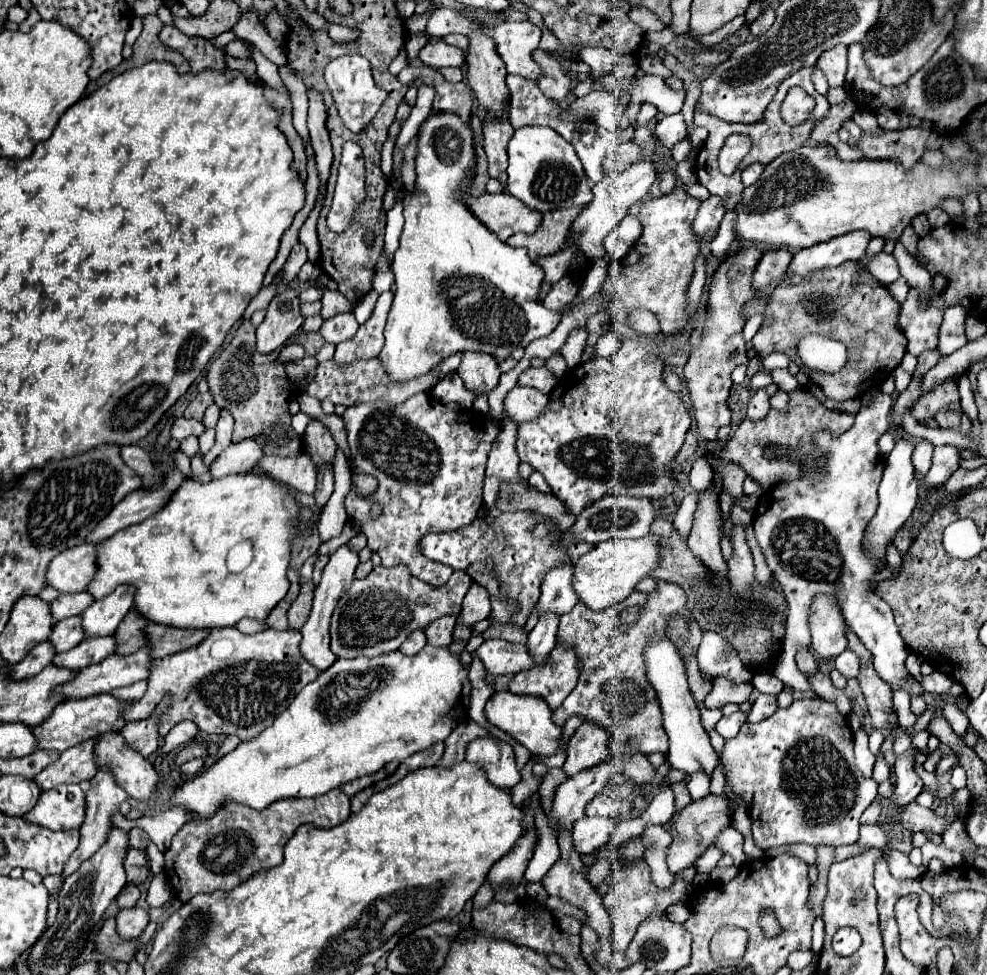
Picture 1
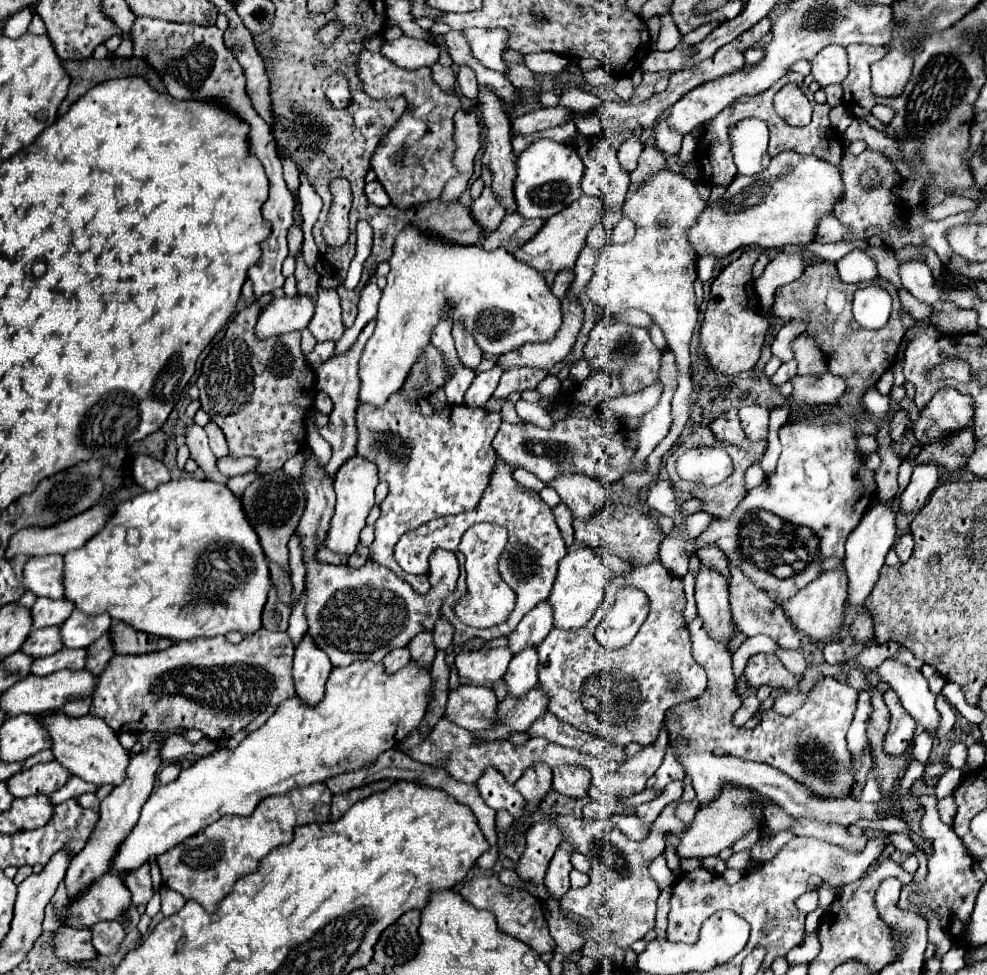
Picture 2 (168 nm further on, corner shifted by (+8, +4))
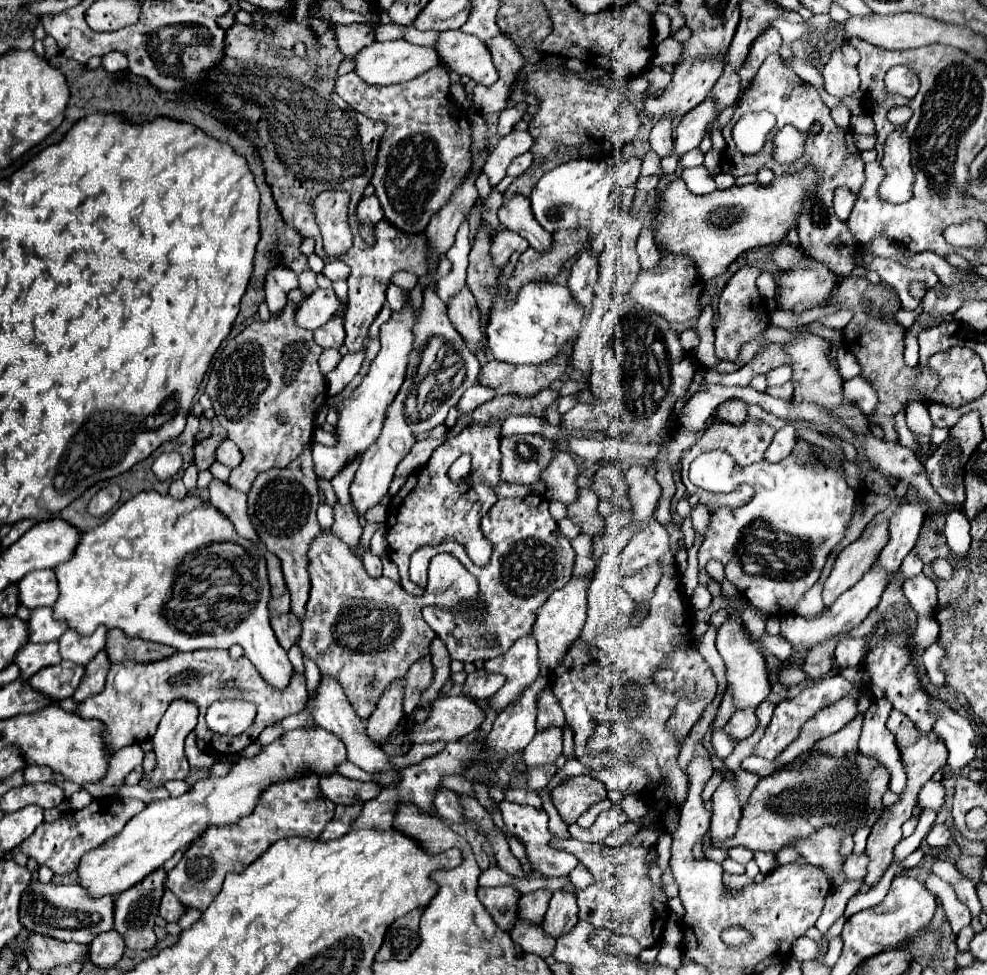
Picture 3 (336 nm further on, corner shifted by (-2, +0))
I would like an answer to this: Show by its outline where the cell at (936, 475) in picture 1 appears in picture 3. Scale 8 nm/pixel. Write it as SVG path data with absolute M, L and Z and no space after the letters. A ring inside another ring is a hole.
M921 501L917 503L905 503L893 517L891 517L891 533L893 539L883 547L879 555L879 565L887 571L889 577L895 577L903 557L913 549L919 531L925 521L925 505Z

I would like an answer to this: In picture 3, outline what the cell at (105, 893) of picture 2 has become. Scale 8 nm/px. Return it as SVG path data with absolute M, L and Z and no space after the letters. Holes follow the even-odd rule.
M31 881L31 887L23 891L19 903L19 919L27 931L35 931L59 941L75 941L89 945L99 933L113 929L113 907L111 899L87 899L79 885L57 885Z

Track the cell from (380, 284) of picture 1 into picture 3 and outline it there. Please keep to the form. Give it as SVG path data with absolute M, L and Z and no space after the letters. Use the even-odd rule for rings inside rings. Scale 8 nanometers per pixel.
M401 271L401 273L397 273L395 277L393 277L393 283L395 285L399 285L399 287L403 287L403 289L413 289L415 285L417 285L417 277L415 275L411 275L411 273L405 273L405 271Z

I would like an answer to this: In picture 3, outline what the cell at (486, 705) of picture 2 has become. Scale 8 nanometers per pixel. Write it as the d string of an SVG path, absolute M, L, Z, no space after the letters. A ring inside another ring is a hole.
M465 695L441 697L433 701L431 713L425 723L415 725L409 731L411 743L435 743L435 741L459 741L475 731L483 721L479 705Z

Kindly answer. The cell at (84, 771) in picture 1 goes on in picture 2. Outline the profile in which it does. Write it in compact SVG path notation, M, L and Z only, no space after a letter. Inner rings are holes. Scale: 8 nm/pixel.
M53 759L49 763L37 763L31 769L13 775L7 781L7 787L15 797L29 797L37 793L51 795L53 791L61 789L69 777L71 773L57 759Z

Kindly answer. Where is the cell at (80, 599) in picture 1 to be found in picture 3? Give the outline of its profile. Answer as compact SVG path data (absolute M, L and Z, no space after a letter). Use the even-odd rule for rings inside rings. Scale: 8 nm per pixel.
M51 607L33 609L31 617L27 621L27 627L29 627L31 643L57 641L59 635L63 635L63 631L67 629L67 627L63 627L63 623L55 623L55 619L51 619Z

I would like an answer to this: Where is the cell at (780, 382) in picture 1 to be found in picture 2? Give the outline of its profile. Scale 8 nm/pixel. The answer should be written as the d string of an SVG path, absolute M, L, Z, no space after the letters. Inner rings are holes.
M829 373L821 377L795 375L791 379L791 385L793 385L791 399L799 405L821 405L821 403L835 405L845 391L845 381Z

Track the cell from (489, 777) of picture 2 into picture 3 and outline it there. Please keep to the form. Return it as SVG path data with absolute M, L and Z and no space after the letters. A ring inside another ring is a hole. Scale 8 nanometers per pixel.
M501 801L499 811L503 815L507 831L523 841L525 855L527 855L527 861L531 865L531 871L539 871L545 877L563 877L563 875L569 875L569 871L573 871L577 867L579 861L575 859L575 855L571 855L567 851L559 851L557 847L553 847L553 843L551 843L553 835L547 829L549 817L547 817L545 811L535 811L533 807L515 805L515 803L509 803L509 801Z

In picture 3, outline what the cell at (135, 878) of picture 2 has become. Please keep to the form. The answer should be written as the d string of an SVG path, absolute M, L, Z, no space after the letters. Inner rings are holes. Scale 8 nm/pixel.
M165 889L163 893L163 899L161 899L161 907L159 907L159 915L167 921L167 923L177 923L179 917L185 913L185 905L169 891Z

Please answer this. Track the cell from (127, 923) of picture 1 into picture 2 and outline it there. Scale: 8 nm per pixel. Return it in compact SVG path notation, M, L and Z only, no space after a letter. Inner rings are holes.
M101 921L93 925L93 947L99 955L113 955L119 951L125 939L125 927L121 921Z

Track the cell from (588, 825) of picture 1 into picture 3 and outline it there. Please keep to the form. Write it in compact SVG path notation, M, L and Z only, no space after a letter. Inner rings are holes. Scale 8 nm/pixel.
M557 891L549 901L549 909L543 919L543 931L551 935L553 939L559 939L567 935L575 927L577 921L579 917L577 917L575 897L571 893Z

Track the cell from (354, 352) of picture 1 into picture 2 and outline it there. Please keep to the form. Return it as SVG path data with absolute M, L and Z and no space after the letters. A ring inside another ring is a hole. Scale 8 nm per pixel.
M375 319L369 321L363 331L359 333L357 341L353 343L353 347L345 353L339 353L339 355L333 355L329 357L323 365L319 365L315 369L315 381L317 381L317 389L325 391L331 401L335 403L333 411L331 411L331 421L329 421L329 429L321 429L319 433L331 443L333 447L333 457L331 461L327 463L327 473L333 477L335 471L341 467L341 463L345 463L345 459L353 457L357 451L355 451L355 443L357 443L357 427L355 427L355 409L357 409L357 403L359 403L359 375L357 375L357 365L359 365L359 357L363 353L363 347L367 343L367 339L373 335L373 329L375 329Z

